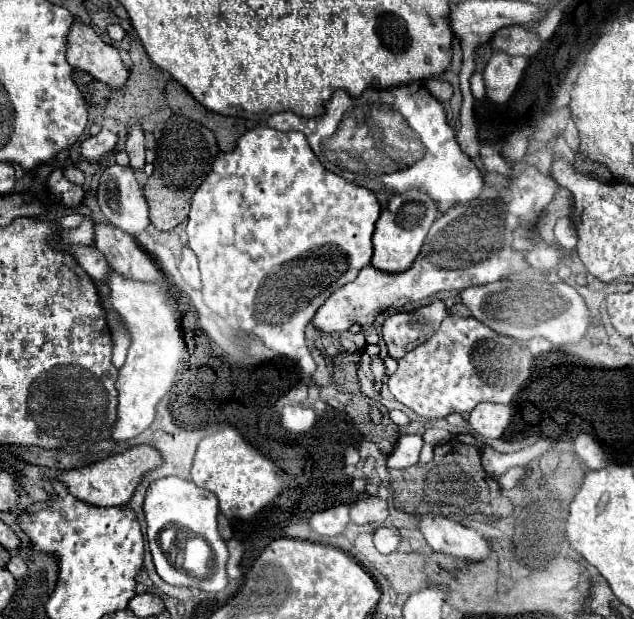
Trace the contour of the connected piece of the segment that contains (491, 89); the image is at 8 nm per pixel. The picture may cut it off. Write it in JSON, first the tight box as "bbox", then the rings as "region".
{"bbox":[483,53,528,105],"region":[[[503,53],[491,55],[483,71],[487,99],[495,105],[509,101],[509,97],[517,89],[527,66],[528,59],[525,57],[511,57]]]}

